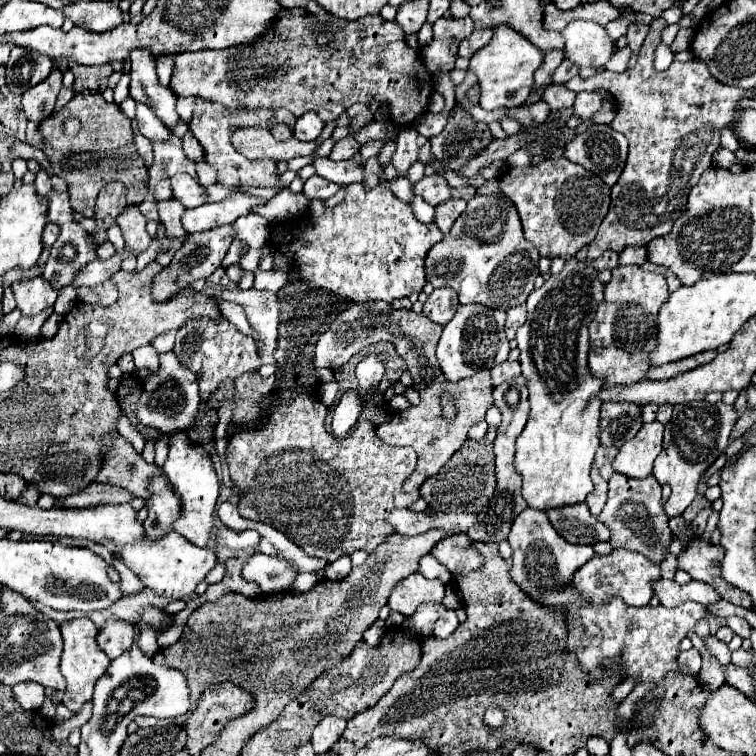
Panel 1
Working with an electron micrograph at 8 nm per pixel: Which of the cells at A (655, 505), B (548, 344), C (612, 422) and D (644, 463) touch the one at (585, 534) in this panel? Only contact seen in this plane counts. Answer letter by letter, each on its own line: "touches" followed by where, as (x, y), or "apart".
A: touches (605, 526)
B: touches (565, 506)
C: apart
D: apart

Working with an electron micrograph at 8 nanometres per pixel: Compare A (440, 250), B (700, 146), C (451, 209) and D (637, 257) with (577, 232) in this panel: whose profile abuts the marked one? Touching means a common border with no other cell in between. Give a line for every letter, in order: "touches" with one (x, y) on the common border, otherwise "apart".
A: touches (520, 223)
B: touches (603, 217)
C: apart
D: apart

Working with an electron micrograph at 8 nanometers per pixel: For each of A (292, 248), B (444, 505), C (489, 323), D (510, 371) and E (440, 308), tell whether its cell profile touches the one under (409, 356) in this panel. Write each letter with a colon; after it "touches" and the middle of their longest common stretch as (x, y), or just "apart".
A: touches (370, 300)
B: touches (444, 464)
C: touches (441, 369)
D: touches (490, 378)
E: touches (431, 319)

